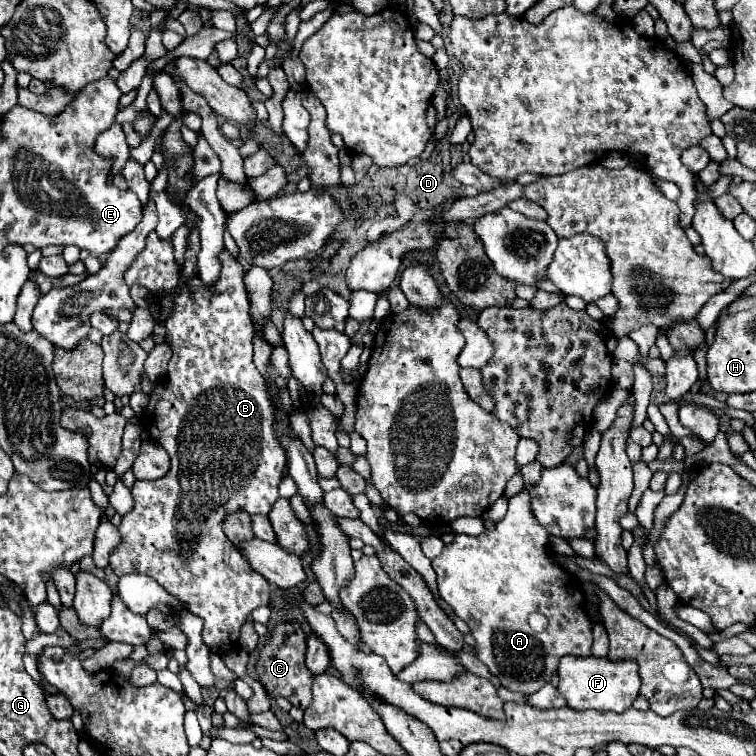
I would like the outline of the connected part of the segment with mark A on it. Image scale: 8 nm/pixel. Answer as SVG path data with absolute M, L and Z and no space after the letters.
M527 491L509 499L509 511L495 523L495 529L483 531L477 537L455 535L453 543L433 559L433 569L441 597L471 627L471 635L477 641L477 659L489 667L503 687L511 691L537 691L551 681L563 655L591 655L593 621L585 611L583 591L573 573L555 563L547 531L531 515Z

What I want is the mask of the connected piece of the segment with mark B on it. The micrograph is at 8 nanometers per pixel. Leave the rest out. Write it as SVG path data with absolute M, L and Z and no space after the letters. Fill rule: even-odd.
M223 251L221 253L221 263L223 263L223 269L221 269L221 279L217 283L217 287L211 287L211 289L205 289L197 279L189 279L185 289L173 297L173 315L165 321L165 327L167 327L167 343L173 347L173 359L169 361L169 373L167 377L157 385L155 393L149 397L149 405L141 417L141 425L143 429L149 433L149 437L153 441L159 441L171 455L171 469L165 477L157 479L157 481L135 481L133 485L133 499L135 499L135 507L133 511L125 513L121 517L121 525L119 525L119 533L121 533L121 543L111 551L111 569L115 571L117 577L123 577L123 575L129 575L129 573L143 573L143 575L149 575L151 579L155 579L161 587L165 587L167 593L171 593L173 597L177 597L183 605L185 605L185 611L201 617L205 621L203 625L203 643L217 655L225 655L233 649L239 647L239 631L241 631L241 625L245 623L245 617L255 609L255 607L261 607L261 605L267 605L269 603L269 583L265 579L261 579L261 575L257 575L255 571L249 571L249 565L245 563L245 559L241 559L237 547L233 547L233 543L229 543L229 539L225 537L223 533L223 527L221 527L221 519L225 519L225 511L247 511L249 515L255 515L255 513L269 513L273 503L277 501L279 497L279 483L283 479L283 469L285 469L285 449L279 445L277 441L277 435L273 431L273 425L275 425L275 419L277 419L277 409L267 393L267 385L265 385L265 379L263 375L257 371L255 363L253 363L253 323L251 323L251 317L249 317L249 297L247 297L247 291L245 291L245 283L243 283L243 275L245 275L245 269L241 263L237 263L229 251ZM189 283L193 283L193 289L195 289L195 295L189 295L187 287Z

